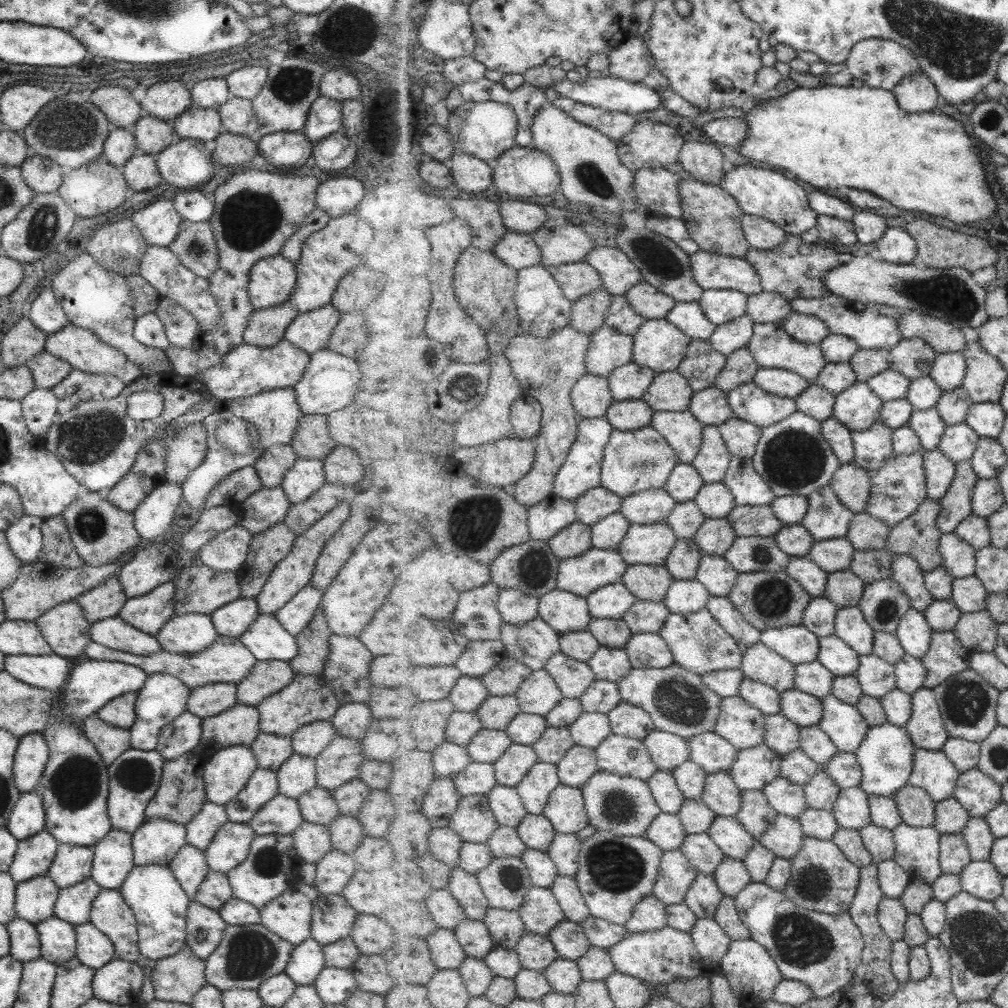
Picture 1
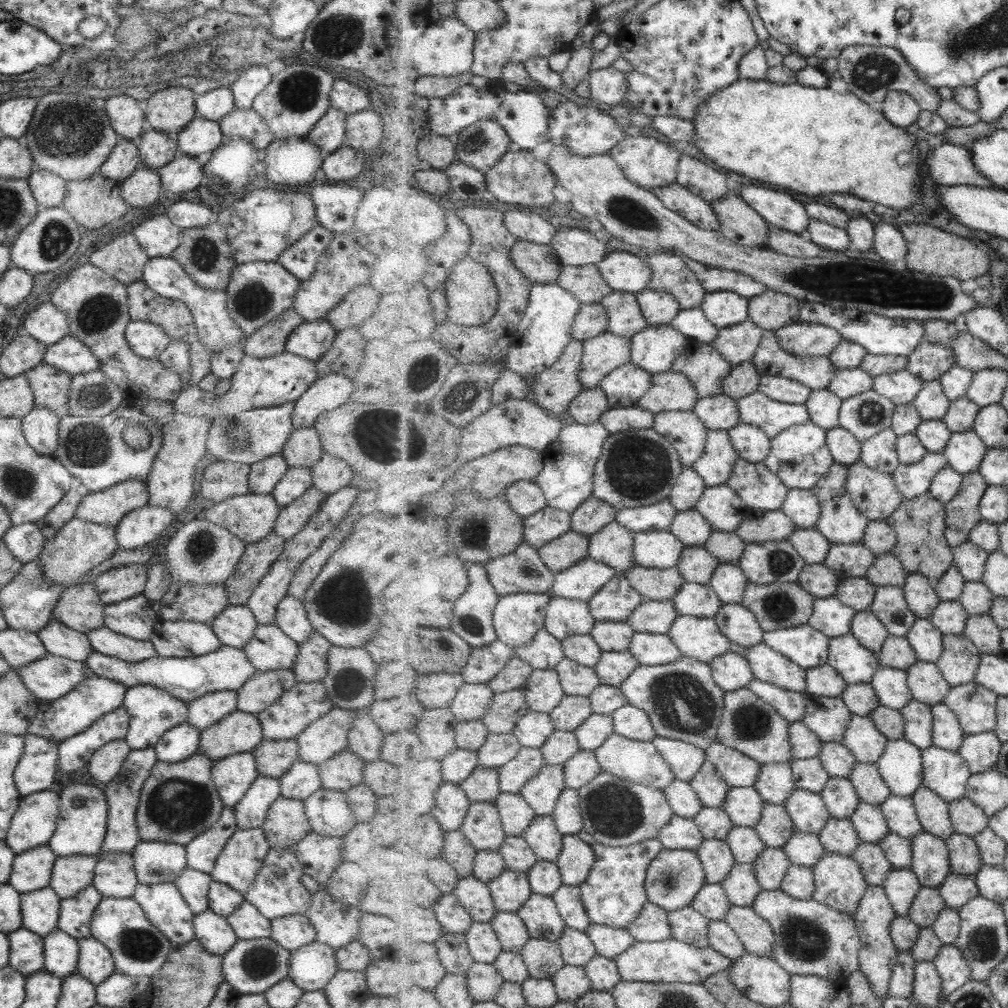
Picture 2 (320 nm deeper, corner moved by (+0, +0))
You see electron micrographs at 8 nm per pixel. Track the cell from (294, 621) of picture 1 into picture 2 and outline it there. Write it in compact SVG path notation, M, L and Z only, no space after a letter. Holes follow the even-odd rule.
M287 595L276 604L274 624L297 644L305 642L312 631L300 600Z

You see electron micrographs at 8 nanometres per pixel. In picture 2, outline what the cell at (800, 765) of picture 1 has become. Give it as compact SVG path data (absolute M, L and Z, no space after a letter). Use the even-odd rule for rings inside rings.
M819 757L809 759L794 758L791 763L796 788L810 790L817 794L824 791L831 776Z

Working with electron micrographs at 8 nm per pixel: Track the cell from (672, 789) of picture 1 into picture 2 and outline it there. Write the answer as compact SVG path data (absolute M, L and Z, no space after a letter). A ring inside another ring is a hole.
M676 778L664 793L668 797L669 804L672 805L674 814L693 819L703 810L704 805L700 796L694 792L690 782Z

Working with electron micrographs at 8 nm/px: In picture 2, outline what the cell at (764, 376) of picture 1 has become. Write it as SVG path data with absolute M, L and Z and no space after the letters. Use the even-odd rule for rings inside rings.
M773 375L762 376L760 388L773 400L789 404L806 404L813 392L800 381Z

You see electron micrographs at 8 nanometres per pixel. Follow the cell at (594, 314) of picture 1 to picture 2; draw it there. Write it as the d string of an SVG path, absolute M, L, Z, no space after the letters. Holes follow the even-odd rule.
M601 303L582 304L576 322L573 325L573 336L586 341L608 332L609 315Z

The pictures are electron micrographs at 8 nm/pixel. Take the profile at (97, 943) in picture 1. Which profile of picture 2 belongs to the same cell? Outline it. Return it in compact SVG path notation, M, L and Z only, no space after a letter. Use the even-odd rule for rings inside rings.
M92 937L76 940L78 945L77 975L97 987L114 973L114 964L109 951Z

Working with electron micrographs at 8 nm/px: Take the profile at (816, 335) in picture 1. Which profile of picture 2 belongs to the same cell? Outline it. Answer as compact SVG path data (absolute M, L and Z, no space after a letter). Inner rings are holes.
M798 321L776 331L780 343L795 356L829 356L842 341L842 334L829 325Z

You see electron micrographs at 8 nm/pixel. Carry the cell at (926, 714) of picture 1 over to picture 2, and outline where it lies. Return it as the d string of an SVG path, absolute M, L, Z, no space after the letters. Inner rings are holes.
M944 702L931 708L934 716L934 745L945 750L959 752L967 734L964 728L961 728L956 713Z

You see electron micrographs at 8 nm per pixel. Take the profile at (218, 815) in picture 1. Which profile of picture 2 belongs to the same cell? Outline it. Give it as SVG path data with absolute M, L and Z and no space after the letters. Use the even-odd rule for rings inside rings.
M223 807L217 822L185 844L186 867L210 874L226 840L236 831L232 809Z

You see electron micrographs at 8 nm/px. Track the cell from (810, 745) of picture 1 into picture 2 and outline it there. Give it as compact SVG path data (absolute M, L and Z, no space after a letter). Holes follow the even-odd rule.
M824 742L819 758L831 777L849 779L858 763L848 745L841 742Z

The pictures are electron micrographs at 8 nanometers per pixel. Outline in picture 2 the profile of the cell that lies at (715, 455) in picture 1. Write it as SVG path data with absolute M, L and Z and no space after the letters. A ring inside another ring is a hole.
M709 429L705 455L692 468L704 479L705 485L726 485L738 459L740 456L733 447L729 432Z

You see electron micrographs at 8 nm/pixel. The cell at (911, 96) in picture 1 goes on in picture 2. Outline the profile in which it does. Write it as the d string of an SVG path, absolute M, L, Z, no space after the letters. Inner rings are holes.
M891 90L882 102L882 111L893 124L908 127L920 117L922 108L906 91Z

